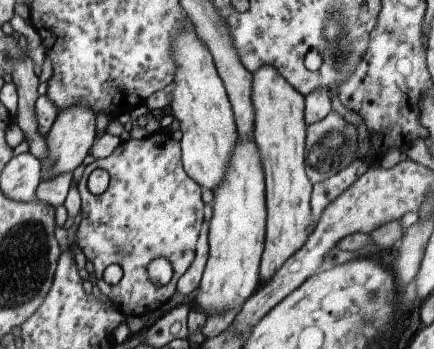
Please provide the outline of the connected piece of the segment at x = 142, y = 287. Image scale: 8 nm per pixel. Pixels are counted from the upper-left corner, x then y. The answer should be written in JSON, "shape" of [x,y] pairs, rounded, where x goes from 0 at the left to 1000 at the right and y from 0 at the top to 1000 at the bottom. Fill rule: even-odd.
{"shape":[[[364,378],[320,401],[286,401],[249,450],[219,458],[196,479],[177,539],[187,559],[191,616],[177,668],[180,708],[189,713],[200,748],[214,754],[230,834],[288,908],[323,903],[339,911],[394,862],[406,837],[406,808],[429,782],[452,736],[452,691],[470,633],[472,582],[465,579],[463,536],[424,484],[415,407],[394,395],[392,381]],[[226,481],[244,484],[253,513],[247,544],[217,559],[203,544],[198,524],[203,501]],[[359,739],[382,739],[399,771],[396,799],[376,819],[355,817],[339,785],[339,759]],[[260,754],[272,756],[283,777],[283,794],[267,817],[244,814],[235,799],[240,771]]]}

